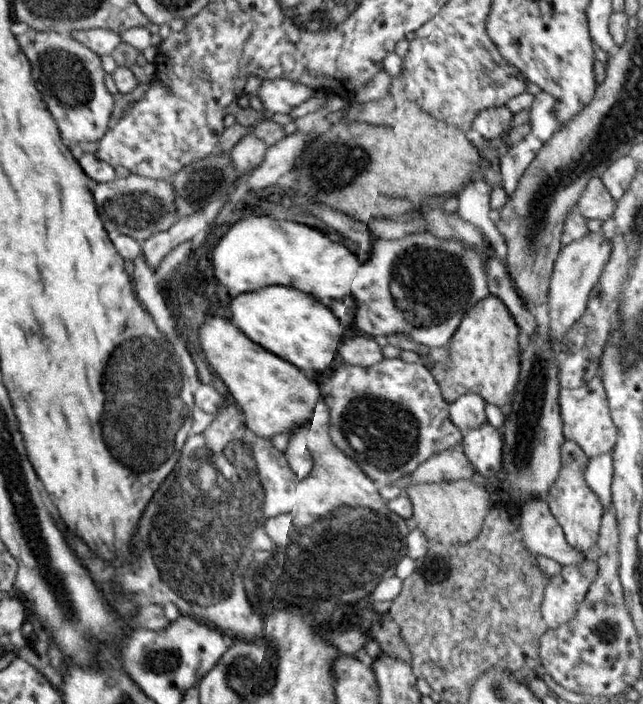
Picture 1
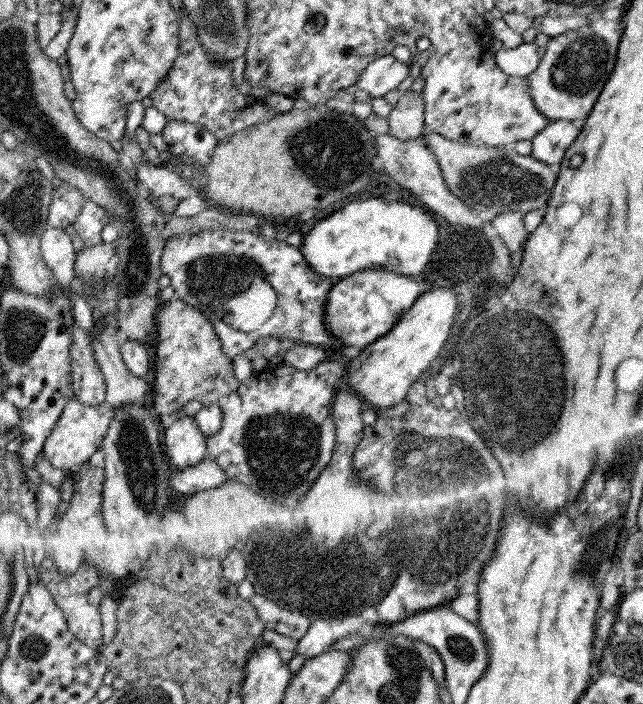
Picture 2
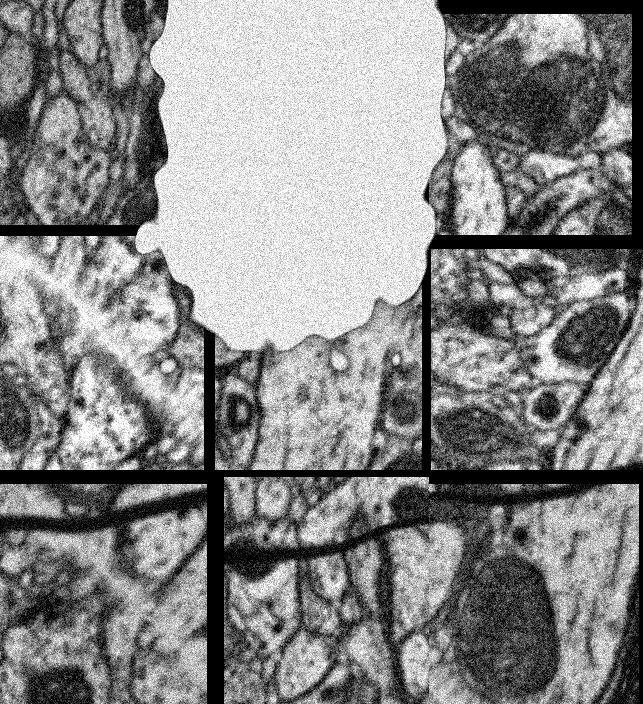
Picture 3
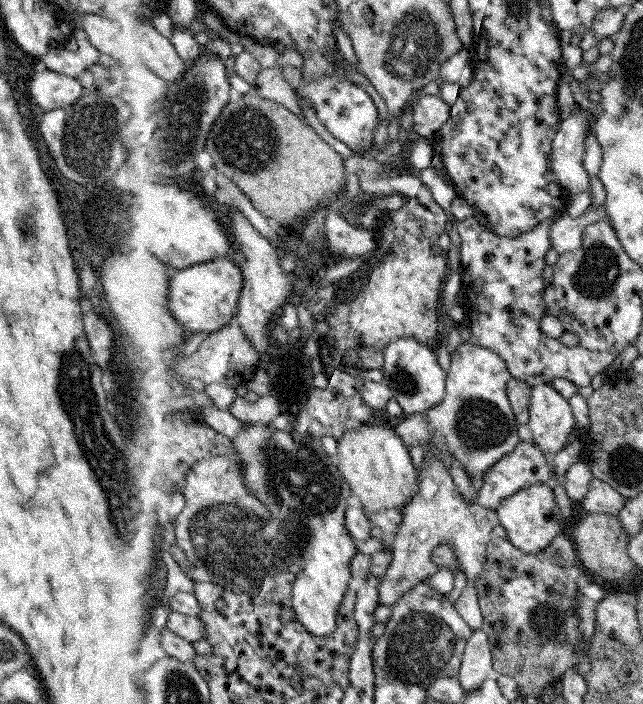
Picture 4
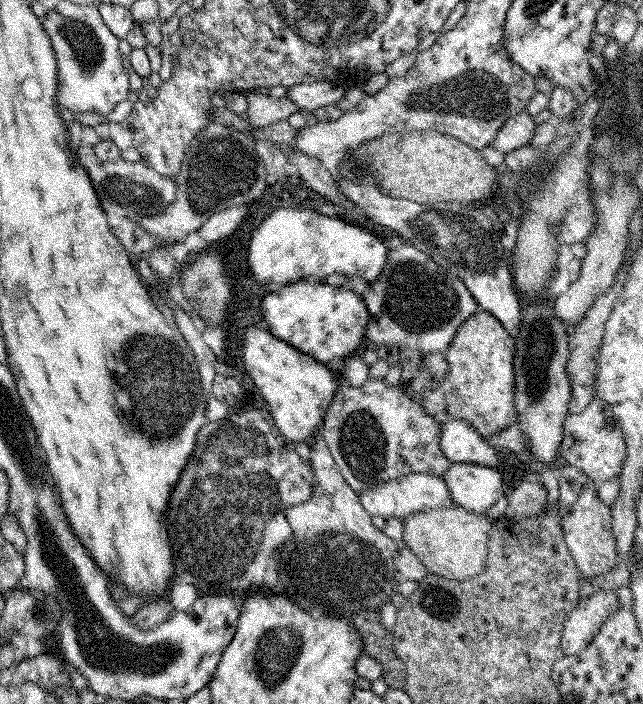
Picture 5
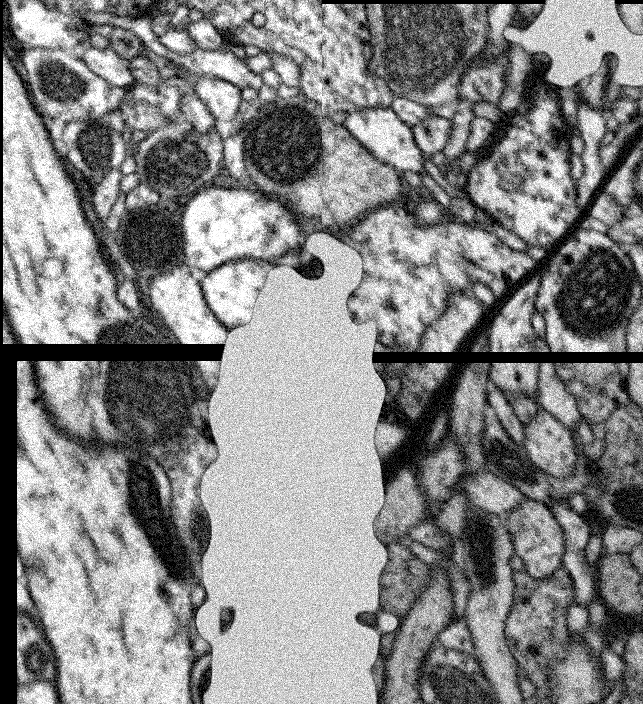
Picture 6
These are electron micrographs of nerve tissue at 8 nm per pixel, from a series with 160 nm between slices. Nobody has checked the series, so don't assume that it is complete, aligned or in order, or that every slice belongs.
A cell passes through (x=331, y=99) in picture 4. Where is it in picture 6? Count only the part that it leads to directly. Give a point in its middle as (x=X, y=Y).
(x=381, y=131)

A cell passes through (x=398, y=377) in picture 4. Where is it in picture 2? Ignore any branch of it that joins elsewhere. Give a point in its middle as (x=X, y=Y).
(x=184, y=445)

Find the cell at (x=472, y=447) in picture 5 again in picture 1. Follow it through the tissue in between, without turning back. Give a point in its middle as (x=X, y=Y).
(x=467, y=413)

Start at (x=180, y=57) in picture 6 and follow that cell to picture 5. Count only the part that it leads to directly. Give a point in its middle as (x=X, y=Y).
(x=308, y=96)

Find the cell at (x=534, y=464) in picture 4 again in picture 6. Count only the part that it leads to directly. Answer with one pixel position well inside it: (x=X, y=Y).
(x=493, y=495)

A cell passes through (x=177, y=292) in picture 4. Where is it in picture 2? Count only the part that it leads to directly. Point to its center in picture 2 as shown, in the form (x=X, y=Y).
(x=360, y=309)

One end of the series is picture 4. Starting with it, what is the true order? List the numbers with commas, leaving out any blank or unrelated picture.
4, 6, 3, 2, 1, 5

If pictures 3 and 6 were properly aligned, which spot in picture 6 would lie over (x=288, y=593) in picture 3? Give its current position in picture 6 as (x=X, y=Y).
(x=568, y=376)

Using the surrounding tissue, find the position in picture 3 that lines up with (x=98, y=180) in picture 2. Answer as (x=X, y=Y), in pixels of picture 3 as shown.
(x=79, y=428)

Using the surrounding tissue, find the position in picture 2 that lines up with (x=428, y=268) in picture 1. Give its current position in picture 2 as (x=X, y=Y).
(x=234, y=279)

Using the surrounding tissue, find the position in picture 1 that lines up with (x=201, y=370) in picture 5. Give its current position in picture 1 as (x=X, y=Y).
(x=189, y=384)

